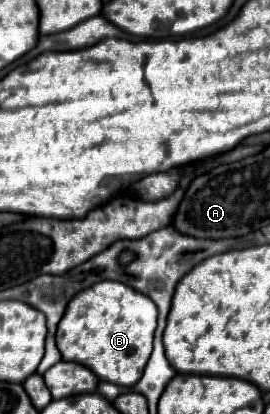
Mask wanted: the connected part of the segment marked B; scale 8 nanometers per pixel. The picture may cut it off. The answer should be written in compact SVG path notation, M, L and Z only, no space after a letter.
M100 281L68 303L64 319L58 323L56 345L64 361L84 363L102 381L132 387L140 381L150 359L156 317L158 309L144 293L120 281Z

